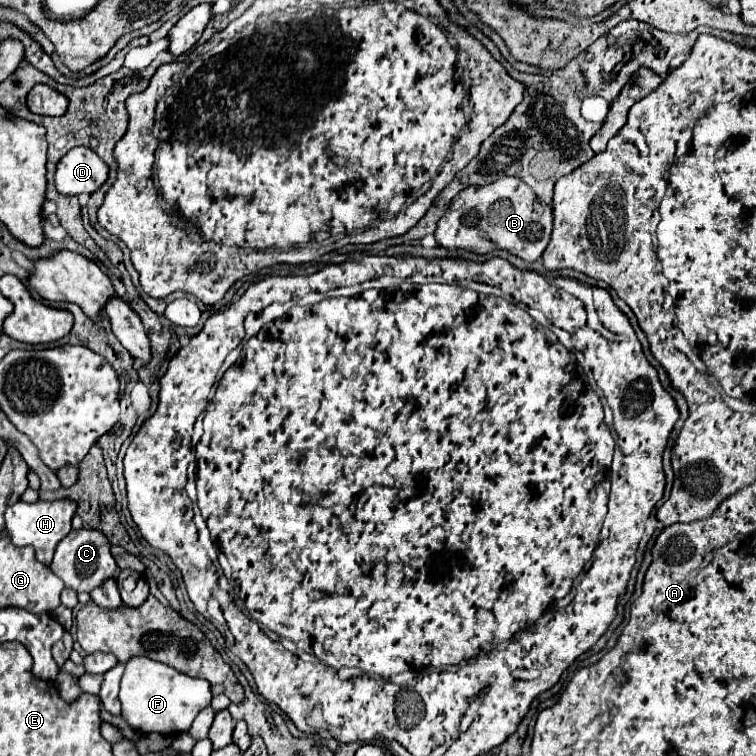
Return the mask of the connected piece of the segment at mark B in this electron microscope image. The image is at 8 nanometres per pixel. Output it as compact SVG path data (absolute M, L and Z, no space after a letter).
M503 176L487 186L471 186L459 192L445 216L437 222L435 240L445 250L469 250L487 254L491 250L507 250L525 262L541 258L549 244L553 228L551 208L535 200L533 190L513 176Z

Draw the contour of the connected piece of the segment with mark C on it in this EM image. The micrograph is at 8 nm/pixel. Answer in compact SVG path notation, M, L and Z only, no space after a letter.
M81 528L81 530L71 530L69 536L65 536L55 550L53 562L51 562L51 570L53 574L57 574L63 584L67 588L73 588L75 592L91 592L93 588L97 588L99 584L103 584L103 580L107 578L115 578L119 568L109 552L109 544L107 538L93 528Z

